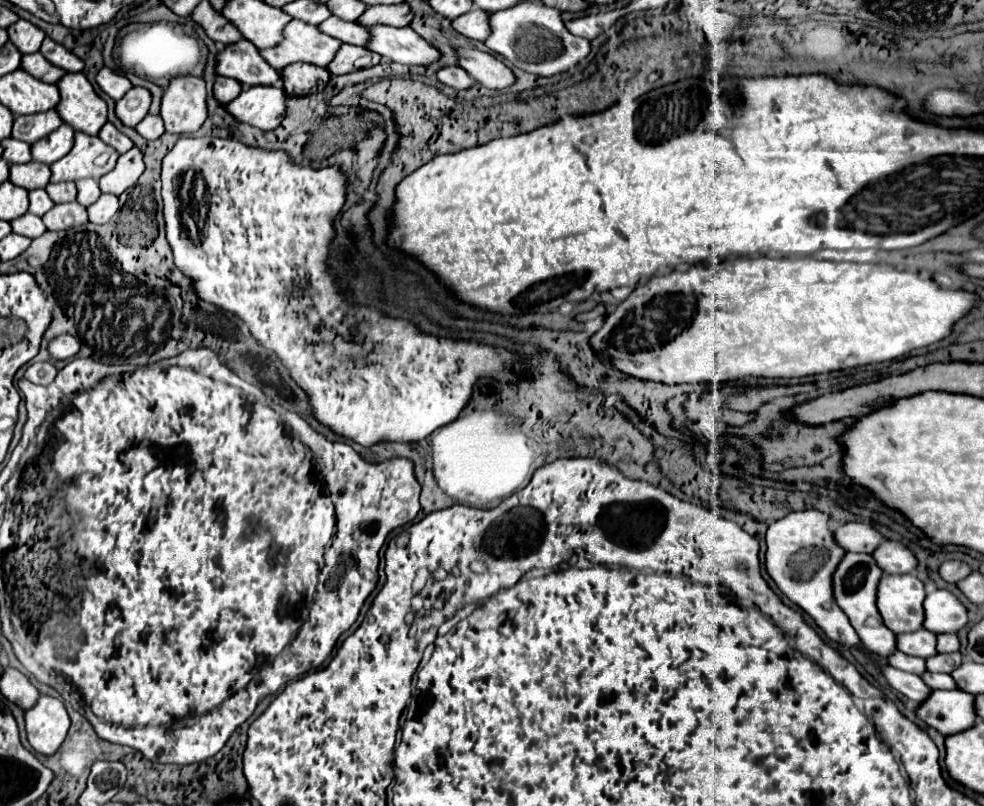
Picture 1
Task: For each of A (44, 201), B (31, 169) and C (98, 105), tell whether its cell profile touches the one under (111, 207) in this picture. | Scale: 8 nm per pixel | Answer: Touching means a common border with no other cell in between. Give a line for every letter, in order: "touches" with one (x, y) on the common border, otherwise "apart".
A: apart
B: apart
C: apart

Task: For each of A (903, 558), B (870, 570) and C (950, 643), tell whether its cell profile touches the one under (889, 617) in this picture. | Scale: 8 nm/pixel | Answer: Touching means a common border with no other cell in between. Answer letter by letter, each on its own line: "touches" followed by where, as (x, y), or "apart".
A: touches (899, 574)
B: touches (878, 610)
C: apart

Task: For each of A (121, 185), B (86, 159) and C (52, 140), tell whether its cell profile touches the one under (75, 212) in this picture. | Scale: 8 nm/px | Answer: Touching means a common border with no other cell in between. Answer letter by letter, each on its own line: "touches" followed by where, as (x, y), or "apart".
A: apart
B: apart
C: apart

